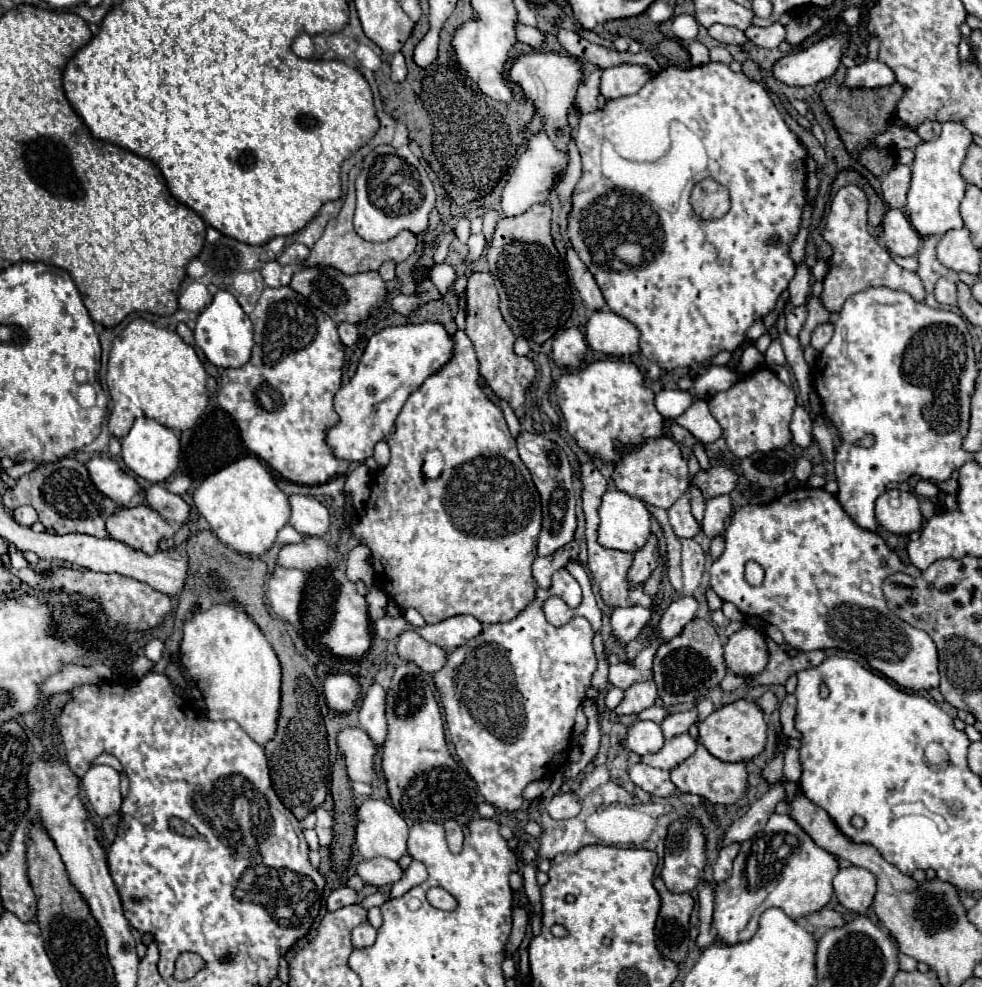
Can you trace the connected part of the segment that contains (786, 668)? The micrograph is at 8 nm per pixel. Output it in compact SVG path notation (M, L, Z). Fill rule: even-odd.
M771 639L767 641L767 649L769 649L769 663L763 669L763 673L755 679L749 679L747 685L749 687L757 687L757 685L785 685L787 679L803 669L811 669L817 667L825 661L825 653L823 651L795 651L789 647L781 647Z

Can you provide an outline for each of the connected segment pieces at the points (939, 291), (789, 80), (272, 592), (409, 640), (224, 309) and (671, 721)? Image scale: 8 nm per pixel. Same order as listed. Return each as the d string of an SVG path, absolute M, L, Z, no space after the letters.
M939 279L937 285L935 285L935 299L937 299L937 303L941 303L941 305L955 305L955 299L957 299L955 289L957 287L955 287L953 281Z
M845 37L823 39L811 45L809 49L787 53L771 67L771 73L777 81L789 87L817 85L819 81L835 73L845 47L847 47Z
M275 567L271 579L269 579L269 605L271 611L287 619L289 623L299 621L299 597L303 591L303 585L307 583L307 573L297 569L281 569Z
M413 631L399 635L397 655L409 663L415 663L425 673L435 673L445 665L445 651L433 643L427 643Z
M217 291L211 303L199 313L197 325L193 329L197 347L215 367L241 367L251 357L253 347L253 325L237 299L229 291Z
M695 709L669 715L669 717L661 723L661 729L665 729L665 739L673 739L673 737L677 737L677 735L687 733L687 729L695 723L695 719L697 719L697 711L695 711Z

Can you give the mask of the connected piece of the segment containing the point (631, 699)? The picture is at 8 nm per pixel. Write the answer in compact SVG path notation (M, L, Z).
M645 681L645 683L635 683L633 687L629 687L625 691L625 699L615 707L617 715L629 715L629 713L637 713L637 709L647 709L655 703L657 699L657 689L653 681Z

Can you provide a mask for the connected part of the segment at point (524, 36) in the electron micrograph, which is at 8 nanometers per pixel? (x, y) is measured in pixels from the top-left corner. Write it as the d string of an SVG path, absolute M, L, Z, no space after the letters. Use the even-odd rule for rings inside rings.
M517 21L515 23L515 31L517 31L517 39L521 41L521 43L527 43L527 45L531 45L533 49L539 49L539 47L543 47L543 33L539 31L539 29L535 29L535 27L529 27L529 25L523 25L521 21Z

